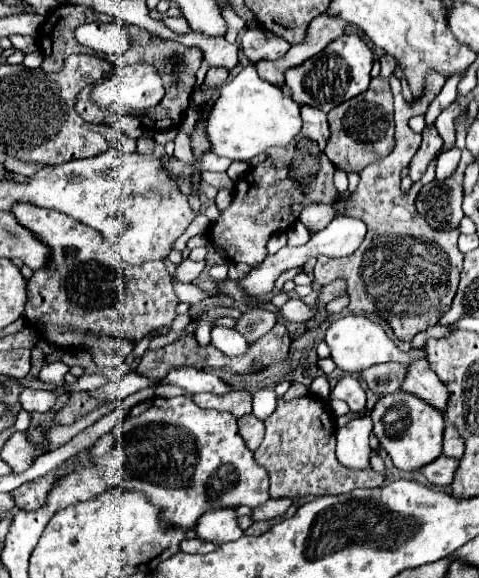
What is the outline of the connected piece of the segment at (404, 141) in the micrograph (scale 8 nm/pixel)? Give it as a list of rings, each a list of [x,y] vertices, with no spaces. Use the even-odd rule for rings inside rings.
[[[431,70],[425,76],[425,94],[419,96],[419,100],[413,98],[407,102],[401,94],[395,96],[395,146],[385,158],[371,162],[359,172],[361,180],[357,190],[347,200],[347,208],[337,214],[363,220],[367,224],[365,242],[357,248],[357,252],[345,258],[319,256],[313,268],[313,276],[319,286],[327,286],[337,278],[347,282],[349,312],[373,312],[381,316],[391,324],[395,336],[407,342],[411,342],[417,332],[439,324],[439,318],[453,302],[463,268],[463,254],[457,248],[457,240],[449,240],[449,232],[431,228],[427,220],[415,210],[415,196],[419,188],[435,178],[435,162],[428,166],[421,182],[413,184],[409,192],[401,192],[401,170],[411,162],[421,144],[421,134],[415,134],[409,128],[409,118],[425,114],[443,84],[445,78]],[[403,236],[429,242],[403,242]]]

